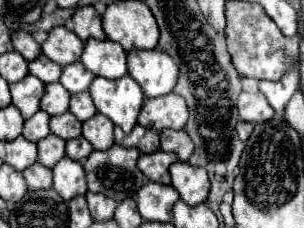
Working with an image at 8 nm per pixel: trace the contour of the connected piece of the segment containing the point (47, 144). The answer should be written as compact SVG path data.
M49 134L47 138L37 142L39 146L39 162L45 164L47 168L53 168L63 156L65 156L65 140L61 140L55 134Z

